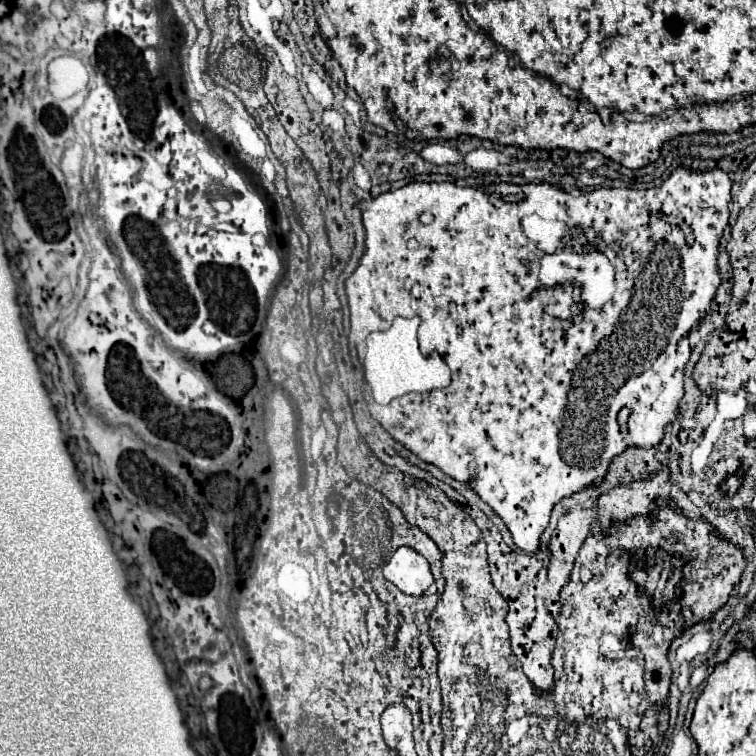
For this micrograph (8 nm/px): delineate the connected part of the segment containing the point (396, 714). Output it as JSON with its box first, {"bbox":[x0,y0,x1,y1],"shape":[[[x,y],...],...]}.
{"bbox":[380,704,414,746],"shape":[[[390,704],[380,718],[384,742],[400,742],[400,746],[414,746],[412,742],[412,716],[410,710],[402,704]]]}

